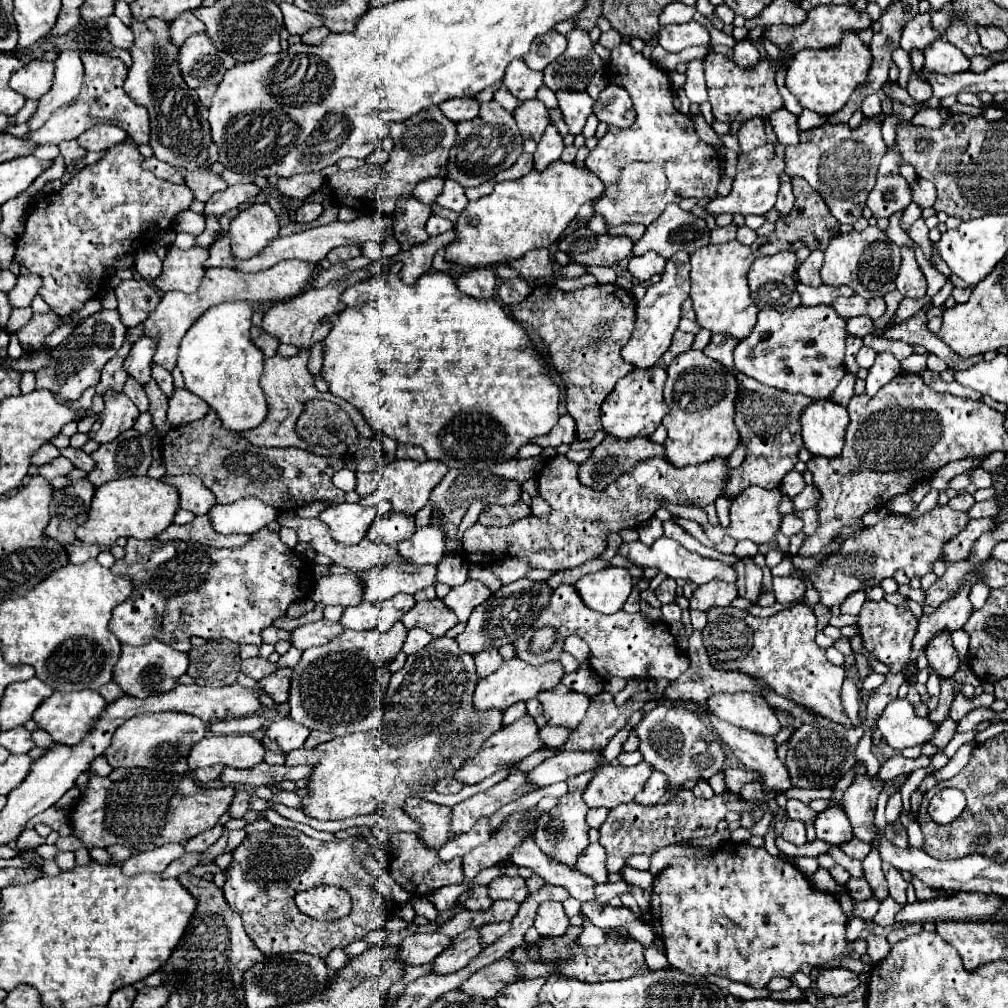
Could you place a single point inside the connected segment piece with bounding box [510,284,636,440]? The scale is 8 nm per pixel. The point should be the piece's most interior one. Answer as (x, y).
(583, 330)

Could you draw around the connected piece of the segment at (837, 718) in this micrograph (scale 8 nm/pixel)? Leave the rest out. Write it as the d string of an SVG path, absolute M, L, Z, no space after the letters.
M794 604L770 618L756 618L732 606L716 608L716 612L708 612L708 628L704 628L702 634L704 648L714 668L744 672L752 678L760 678L776 694L786 696L806 710L830 718L844 728L854 726L840 700L846 676L844 668L830 664L824 650L816 644L816 616L806 604Z

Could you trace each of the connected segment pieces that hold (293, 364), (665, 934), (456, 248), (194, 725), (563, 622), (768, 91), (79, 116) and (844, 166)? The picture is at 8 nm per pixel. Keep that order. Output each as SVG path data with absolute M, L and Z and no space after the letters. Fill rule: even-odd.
M298 352L298 354L292 356L292 358L272 356L272 358L268 358L268 360L264 362L264 374L262 374L262 378L260 378L260 388L264 390L264 394L266 394L266 398L268 398L268 414L266 414L264 422L262 422L258 428L246 430L246 432L242 432L240 436L244 436L244 438L246 438L248 442L252 442L254 446L272 446L272 448L290 448L290 446L296 446L296 448L310 450L310 452L316 452L316 454L338 454L338 456L344 454L346 444L334 444L332 448L310 446L310 444L306 444L306 440L302 440L302 438L296 434L296 422L298 422L298 418L300 418L300 414L302 414L306 402L310 402L310 400L314 400L314 398L318 398L318 400L328 400L328 402L338 404L338 406L350 416L350 420L354 422L354 426L356 426L358 432L364 432L366 438L368 438L368 436L374 436L372 428L368 428L368 422L360 416L360 412L358 412L352 404L348 404L348 402L344 402L344 400L332 396L330 392L318 392L318 390L316 390L316 386L314 386L314 382L312 382L312 376L310 376L310 372L308 372L308 368L306 368L306 366L308 366L308 356L310 356L310 352Z
M724 842L716 854L706 856L706 858L674 858L672 864L662 870L656 878L654 878L654 890L652 890L652 898L650 898L650 916L652 916L652 926L654 932L658 932L658 938L664 942L666 946L666 958L670 962L670 966L674 966L676 970L684 972L684 974L716 974L722 978L728 978L732 982L742 982L754 988L764 988L774 976L792 976L794 972L800 970L800 964L808 962L810 966L820 966L826 962L834 962L840 956L846 954L846 914L840 908L838 900L832 894L826 892L818 892L810 880L788 860L782 860L778 856L770 856L766 852L766 848L754 848L746 842Z
M560 160L544 172L530 172L514 182L498 182L494 192L470 202L456 220L456 240L446 246L446 260L464 268L488 268L506 264L534 248L554 244L582 204L594 202L604 192L596 174Z
M158 712L144 714L126 720L112 736L110 746L104 750L104 758L112 768L146 768L146 770L166 770L174 776L188 774L188 754L196 742L206 736L208 724L196 720L196 716L178 712Z
M562 584L552 592L548 606L542 608L542 612L534 620L532 628L534 629L528 630L520 638L517 638L512 645L516 649L516 658L534 666L542 665L544 662L550 662L550 660L558 660L560 654L562 654L564 640L568 636L576 634L590 646L590 660L588 660L590 668L602 680L608 680L608 678L630 680L630 678L646 678L646 676L676 680L676 676L680 676L684 672L684 668L688 668L688 658L684 654L680 654L678 644L676 644L674 636L670 634L670 630L664 622L648 622L642 616L642 612L628 614L628 612L620 610L612 616L592 612L588 606L584 606L584 602L580 600L574 586L568 586L568 584ZM546 624L556 628L558 640L556 640L556 644L550 652L540 655L532 654L528 650L531 635L536 628L546 626Z
M708 52L704 58L704 72L706 72L706 88L708 88L708 100L712 104L712 114L720 122L732 122L736 120L742 124L744 120L768 116L774 110L784 106L784 100L776 88L776 74L778 62L774 60L760 60L756 68L740 68L733 60L728 60L722 54Z
M88 46L78 48L80 60L84 64L84 82L78 98L72 104L66 104L54 112L54 116L44 124L44 128L30 132L26 138L32 140L38 146L44 144L60 144L64 140L74 140L88 128L100 122L116 124L118 128L124 128L130 138L134 138L136 144L148 144L150 140L150 126L148 126L148 110L140 108L130 100L130 96L124 92L122 84L126 80L128 68L120 58L106 56L98 50L92 50Z
M866 118L858 130L850 130L848 124L822 124L818 128L800 134L800 144L786 146L784 162L786 174L804 178L828 204L830 212L840 224L854 224L866 206L866 198L876 184L876 172L882 156L888 152L878 118Z

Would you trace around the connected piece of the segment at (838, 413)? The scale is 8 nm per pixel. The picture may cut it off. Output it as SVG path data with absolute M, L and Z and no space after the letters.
M816 400L802 416L802 442L814 456L836 458L844 448L844 434L850 424L848 410L832 400Z

